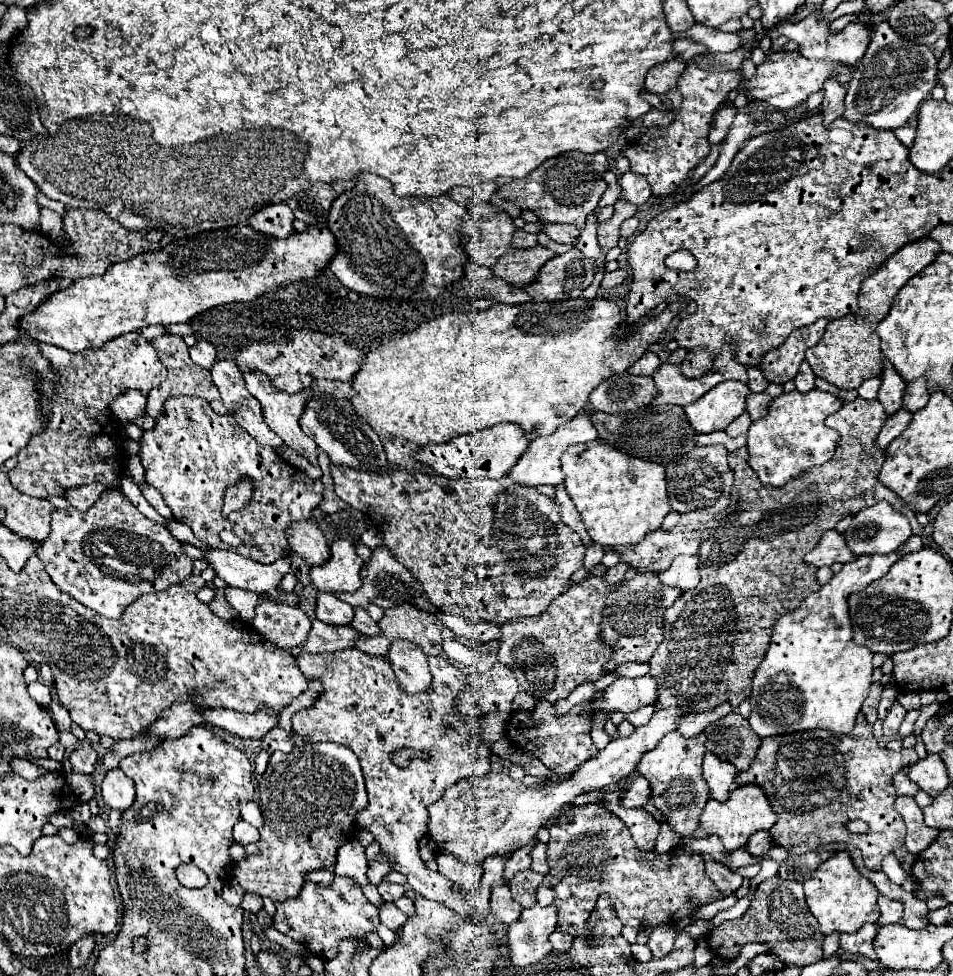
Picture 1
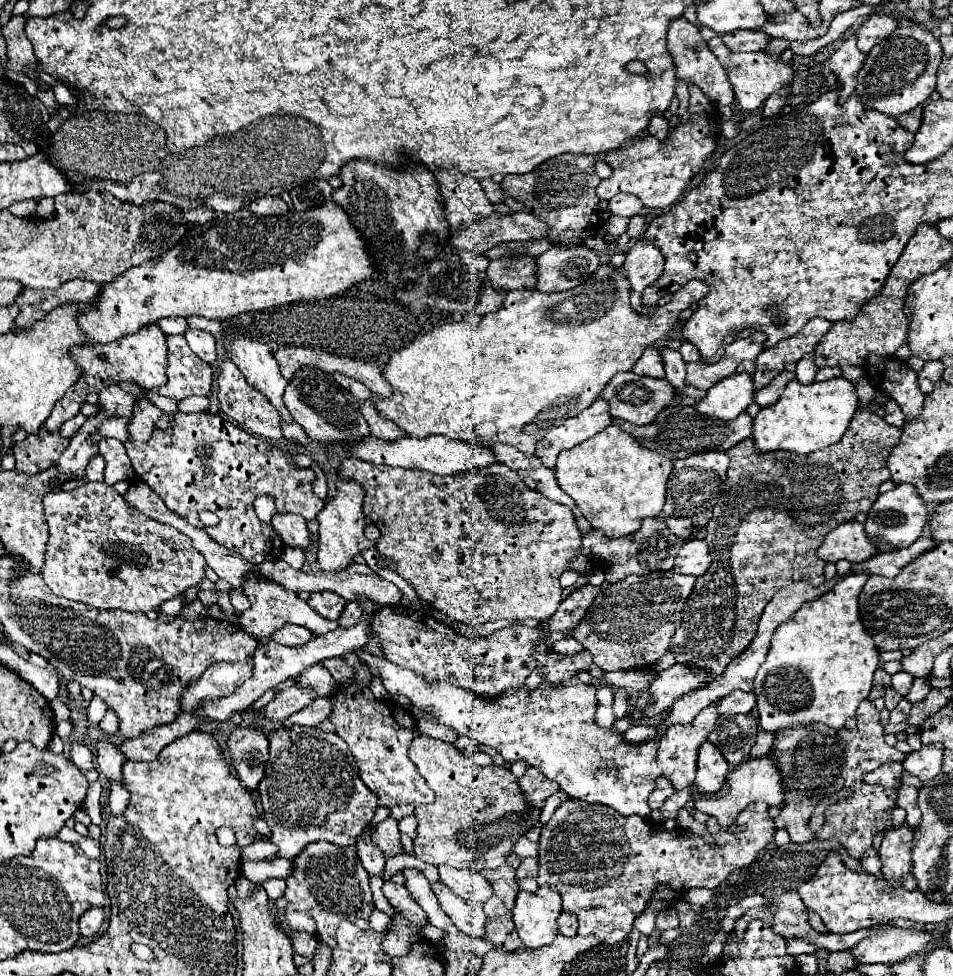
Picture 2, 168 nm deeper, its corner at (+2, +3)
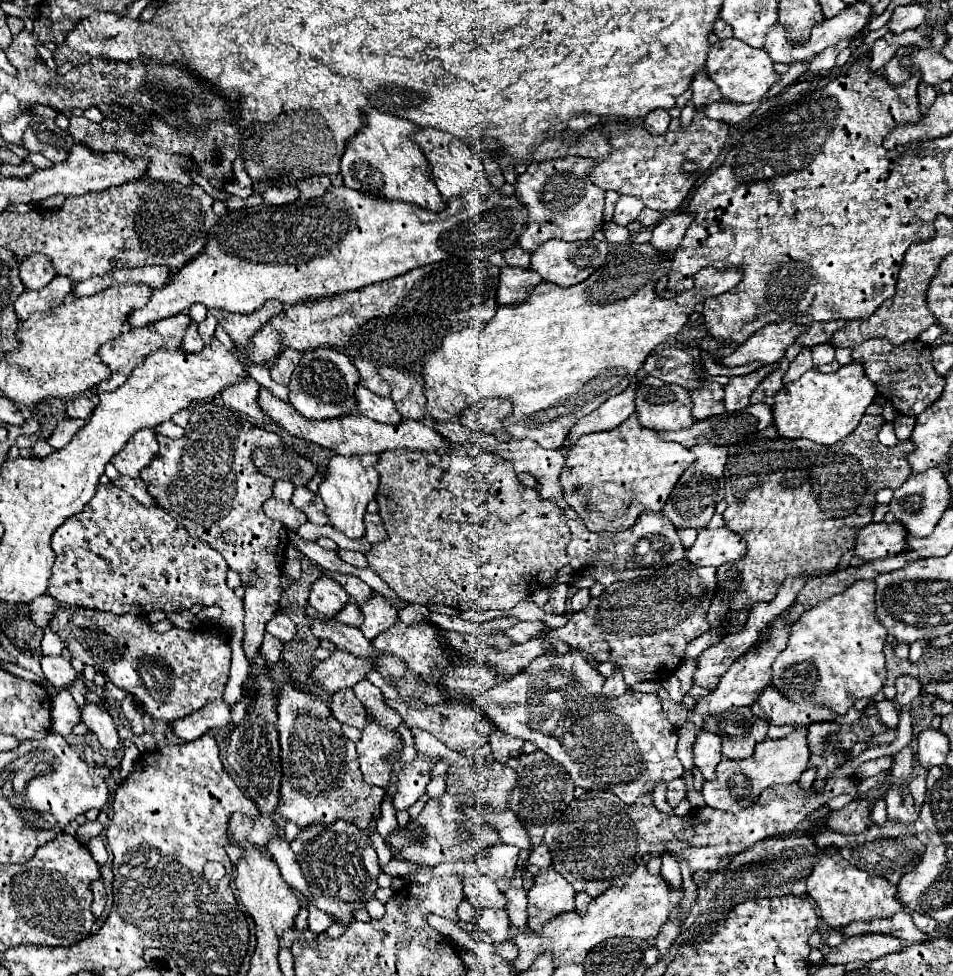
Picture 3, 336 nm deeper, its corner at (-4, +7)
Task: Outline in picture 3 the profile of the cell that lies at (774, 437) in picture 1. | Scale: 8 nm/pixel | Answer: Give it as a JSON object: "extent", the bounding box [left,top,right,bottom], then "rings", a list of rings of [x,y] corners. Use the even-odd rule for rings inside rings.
{"extent":[775,362,877,446],"rings":[[[861,362],[845,364],[833,374],[821,374],[813,368],[805,372],[797,382],[785,384],[775,396],[775,426],[785,438],[807,438],[831,446],[857,428],[861,416],[865,414],[867,406],[873,404],[875,396],[877,386],[867,378]]]}

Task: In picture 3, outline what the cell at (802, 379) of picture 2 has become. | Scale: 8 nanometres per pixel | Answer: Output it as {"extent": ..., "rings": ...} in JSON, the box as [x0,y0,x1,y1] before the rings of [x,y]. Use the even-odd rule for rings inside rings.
{"extent":[813,344,835,366],"rings":[[[817,344],[813,346],[813,364],[821,366],[821,364],[829,364],[835,360],[835,348],[831,344]]]}

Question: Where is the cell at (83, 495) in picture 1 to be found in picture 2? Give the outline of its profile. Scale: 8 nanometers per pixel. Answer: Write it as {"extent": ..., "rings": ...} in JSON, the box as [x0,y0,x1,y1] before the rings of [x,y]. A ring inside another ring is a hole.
{"extent":[99,438,135,486],"rings":[[[101,438],[99,440],[99,452],[101,452],[101,456],[107,462],[104,476],[106,484],[112,486],[118,481],[131,482],[135,478],[135,472],[131,468],[129,456],[127,456],[125,446],[123,446],[121,440]]]}

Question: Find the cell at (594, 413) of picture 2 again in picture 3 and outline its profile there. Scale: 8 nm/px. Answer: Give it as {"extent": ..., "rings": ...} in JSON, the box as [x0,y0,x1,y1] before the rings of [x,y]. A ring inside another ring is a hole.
{"extent":[567,378,639,444],"rings":[[[633,378],[631,384],[627,386],[627,390],[605,400],[597,410],[593,410],[593,414],[587,414],[585,418],[581,418],[581,422],[577,422],[577,426],[573,426],[573,430],[569,432],[567,440],[571,440],[571,444],[575,444],[575,440],[579,440],[585,434],[613,430],[613,428],[621,426],[635,412],[637,386],[639,386],[639,380]]]}

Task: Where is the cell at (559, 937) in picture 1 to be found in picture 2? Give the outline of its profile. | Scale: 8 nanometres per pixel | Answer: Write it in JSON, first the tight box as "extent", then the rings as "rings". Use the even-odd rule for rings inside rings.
{"extent":[557,912,577,938],"rings":[[[563,912],[561,918],[557,920],[557,926],[559,926],[559,934],[563,934],[563,936],[567,936],[567,938],[577,936],[577,930],[575,930],[575,916],[573,916],[573,914]]]}

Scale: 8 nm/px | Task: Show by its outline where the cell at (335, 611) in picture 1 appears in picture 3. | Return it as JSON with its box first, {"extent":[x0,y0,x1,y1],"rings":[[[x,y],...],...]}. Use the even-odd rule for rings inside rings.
{"extent":[309,576,349,618],"rings":[[[321,576],[311,584],[309,604],[317,612],[325,614],[327,618],[333,618],[347,602],[349,602],[349,594],[341,590],[341,584],[337,584],[335,580]]]}

